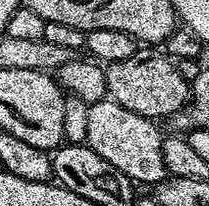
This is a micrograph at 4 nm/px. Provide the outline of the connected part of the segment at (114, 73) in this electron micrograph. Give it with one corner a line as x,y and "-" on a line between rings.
138,47
135,55
105,65
104,70
108,100
127,107
127,111
135,111
135,115
168,119
191,100
191,82
183,79
177,61
160,48

